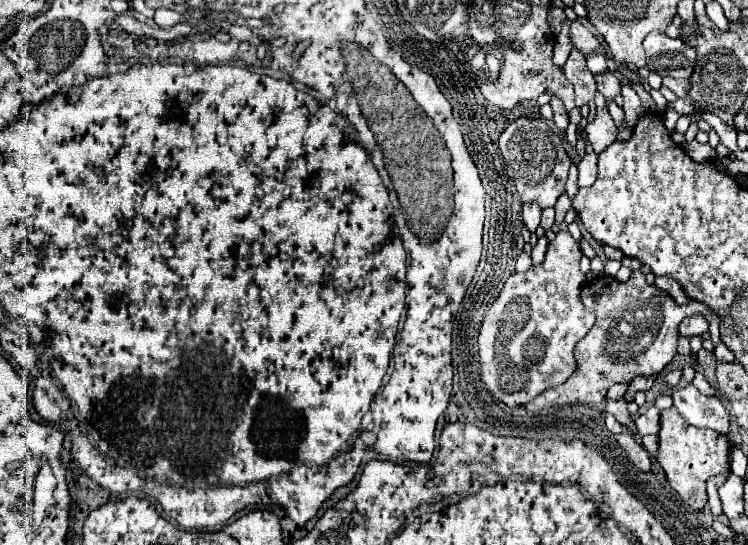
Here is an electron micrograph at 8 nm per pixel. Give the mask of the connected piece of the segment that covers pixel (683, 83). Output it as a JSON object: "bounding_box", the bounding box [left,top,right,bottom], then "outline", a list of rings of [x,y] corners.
{"bounding_box":[662,78,688,98],"outline":[[[664,78],[662,82],[666,88],[670,88],[678,98],[686,98],[688,94],[688,80],[674,80],[674,78]]]}

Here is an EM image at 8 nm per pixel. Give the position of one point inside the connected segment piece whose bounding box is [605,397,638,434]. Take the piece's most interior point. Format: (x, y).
(618, 409)

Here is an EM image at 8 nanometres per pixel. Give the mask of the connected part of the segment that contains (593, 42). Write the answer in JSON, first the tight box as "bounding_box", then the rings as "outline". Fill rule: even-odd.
{"bounding_box":[570,20,600,56],"outline":[[[578,20],[572,22],[570,38],[572,38],[574,48],[578,48],[584,56],[588,56],[588,54],[592,54],[592,52],[596,52],[596,50],[600,48],[598,38],[596,38],[596,36],[594,36],[594,34],[584,26],[584,24],[580,24]]]}

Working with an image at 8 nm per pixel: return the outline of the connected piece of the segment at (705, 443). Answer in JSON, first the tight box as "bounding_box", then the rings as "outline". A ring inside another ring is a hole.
{"bounding_box":[656,408,730,510],"outline":[[[676,408],[664,410],[660,418],[660,434],[658,434],[659,448],[656,460],[666,472],[666,480],[676,490],[682,500],[694,508],[702,510],[706,506],[706,480],[716,474],[730,472],[730,444],[724,434],[694,428],[684,422],[684,418],[676,412]],[[664,454],[664,456],[662,456]]]}

